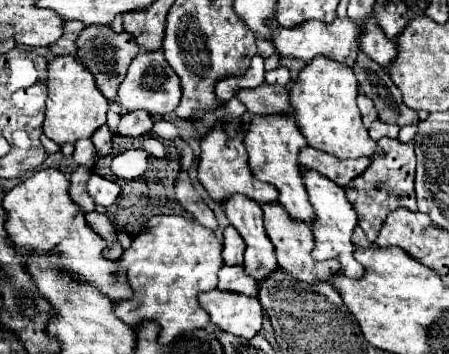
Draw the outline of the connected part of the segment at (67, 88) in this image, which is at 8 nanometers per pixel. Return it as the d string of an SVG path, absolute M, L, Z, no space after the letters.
M56 56L48 64L44 134L50 140L62 146L62 144L74 144L80 138L90 138L106 122L106 112L108 112L108 100L100 94L94 76L74 56Z

